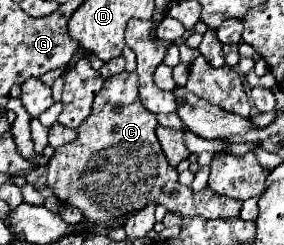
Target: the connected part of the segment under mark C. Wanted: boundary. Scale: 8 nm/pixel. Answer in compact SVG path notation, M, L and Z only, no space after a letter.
M120 72L118 76L110 76L110 80L104 80L102 90L96 94L90 116L78 128L74 128L78 138L64 146L58 146L48 158L46 186L64 206L76 206L90 224L112 224L116 218L134 214L150 202L166 206L170 212L180 214L182 218L202 216L212 220L238 216L242 208L240 200L220 196L216 192L210 192L210 188L202 192L192 192L188 186L178 184L178 172L166 162L158 138L154 134L156 124L156 116L140 104L136 72Z

